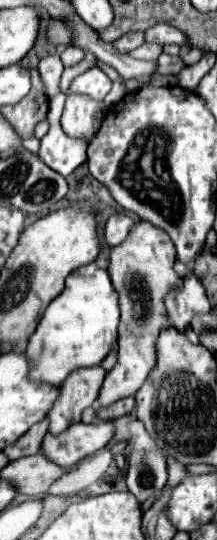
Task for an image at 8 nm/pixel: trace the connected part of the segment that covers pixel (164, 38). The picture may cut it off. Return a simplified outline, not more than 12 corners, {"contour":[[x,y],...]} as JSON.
{"contour":[[166,23],[144,31],[146,41],[178,43],[186,47],[184,33]]}

